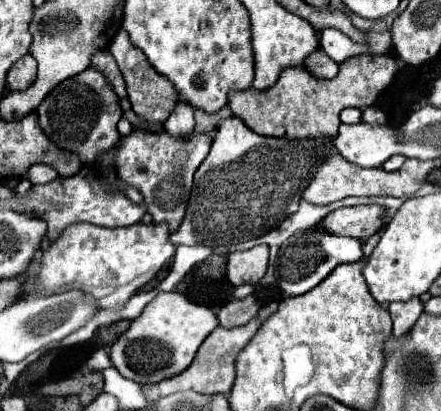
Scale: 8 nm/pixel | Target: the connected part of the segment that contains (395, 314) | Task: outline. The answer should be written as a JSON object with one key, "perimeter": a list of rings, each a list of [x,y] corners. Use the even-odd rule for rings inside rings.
{"perimeter":[[[410,298],[410,302],[392,302],[388,312],[394,322],[394,336],[402,336],[420,318],[420,314],[424,312],[424,304],[420,302],[420,298]]]}

